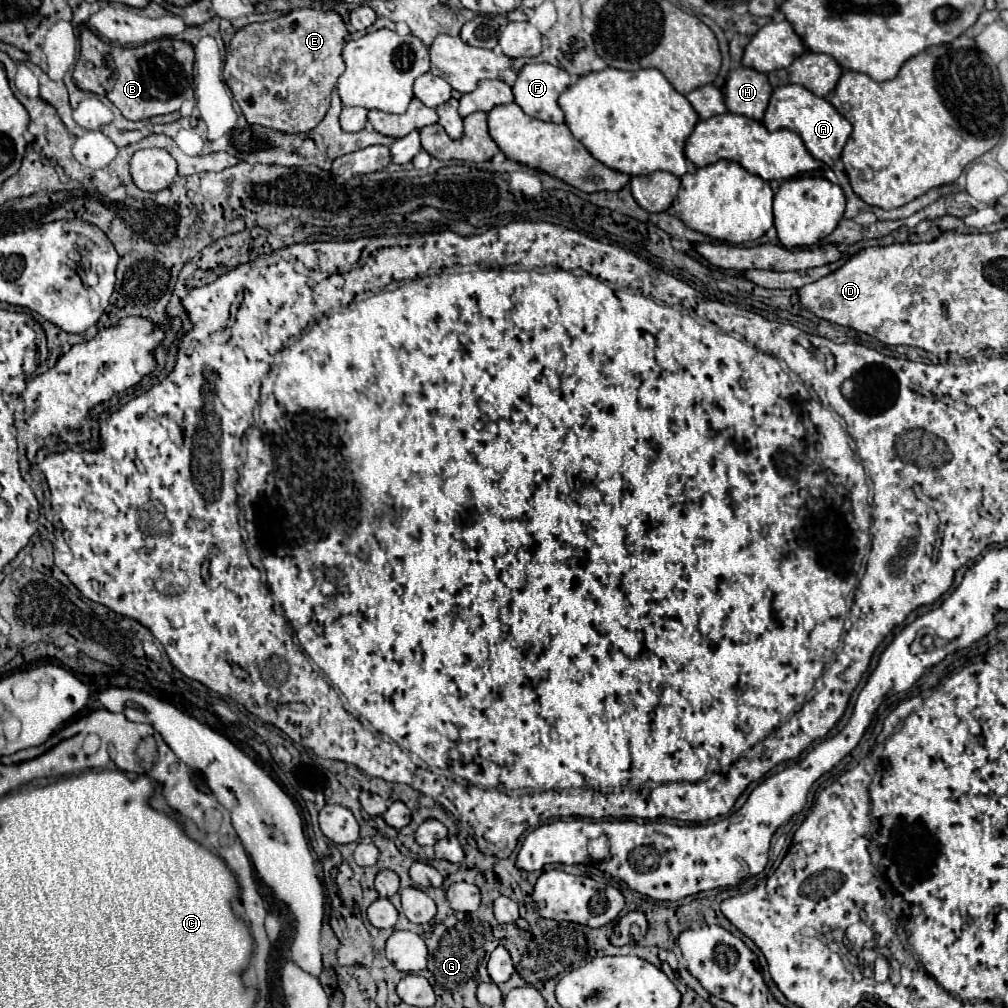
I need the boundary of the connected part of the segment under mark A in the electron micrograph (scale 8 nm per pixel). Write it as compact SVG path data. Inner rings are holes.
M785 85L773 91L769 107L763 117L763 125L769 131L789 129L789 131L799 133L809 153L815 159L823 161L825 165L833 165L841 157L841 151L851 135L851 123L843 115L839 115L839 111L829 101L813 95L809 89L801 85Z

